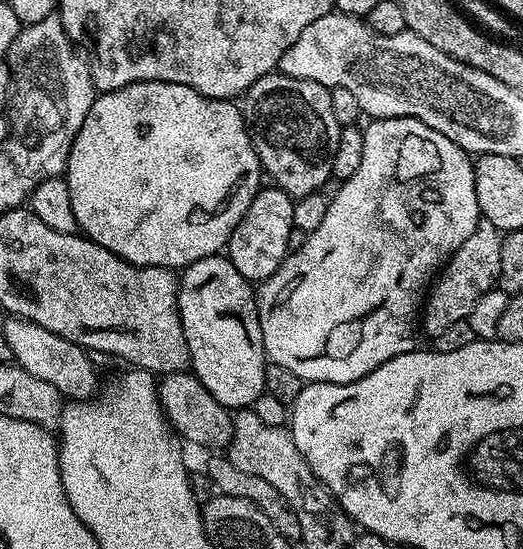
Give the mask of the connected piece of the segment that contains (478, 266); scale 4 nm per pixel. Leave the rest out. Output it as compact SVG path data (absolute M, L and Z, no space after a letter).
M481 219L479 226L458 246L458 250L451 256L448 263L440 269L433 279L422 305L422 328L428 331L429 337L442 334L454 322L467 320L470 310L474 310L474 302L482 298L490 289L497 287L500 278L500 259L502 233L489 220Z

